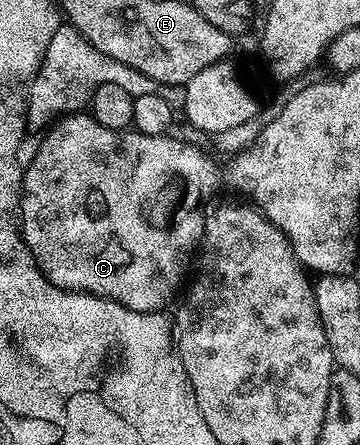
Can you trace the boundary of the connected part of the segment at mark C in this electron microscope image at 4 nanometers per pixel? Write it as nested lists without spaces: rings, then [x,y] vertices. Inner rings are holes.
[[[68,113],[57,118],[47,128],[48,136],[40,143],[36,156],[27,160],[22,171],[22,194],[18,208],[18,219],[22,224],[24,244],[32,251],[32,256],[40,264],[40,271],[55,287],[64,291],[78,291],[82,295],[96,295],[100,299],[112,299],[121,303],[126,309],[135,311],[165,310],[164,306],[176,295],[180,282],[184,279],[184,270],[192,259],[192,250],[201,246],[204,237],[206,210],[204,199],[208,199],[222,187],[221,164],[216,164],[206,152],[192,143],[183,143],[180,139],[172,139],[171,134],[147,135],[135,129],[115,131],[106,129],[106,125],[98,125],[88,113]]]

